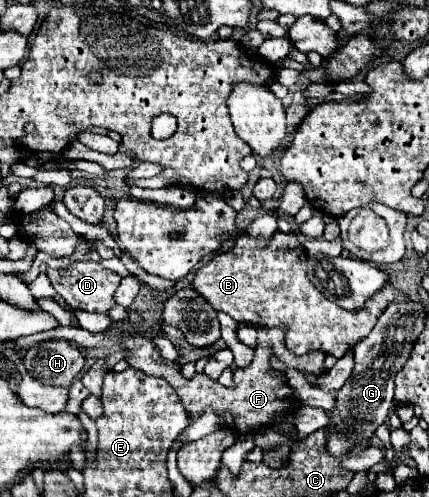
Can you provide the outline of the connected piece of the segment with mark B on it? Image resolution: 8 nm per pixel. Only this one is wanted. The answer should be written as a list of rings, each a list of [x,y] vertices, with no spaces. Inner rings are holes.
[[[275,231],[271,241],[259,241],[245,233],[235,239],[235,245],[209,261],[197,271],[193,279],[195,291],[205,297],[217,311],[231,315],[237,323],[269,327],[287,325],[287,347],[289,351],[303,355],[309,351],[321,351],[333,357],[345,357],[361,339],[365,339],[375,327],[383,309],[389,303],[407,303],[409,297],[387,283],[363,309],[347,311],[329,301],[321,291],[307,279],[305,249],[295,233]]]

